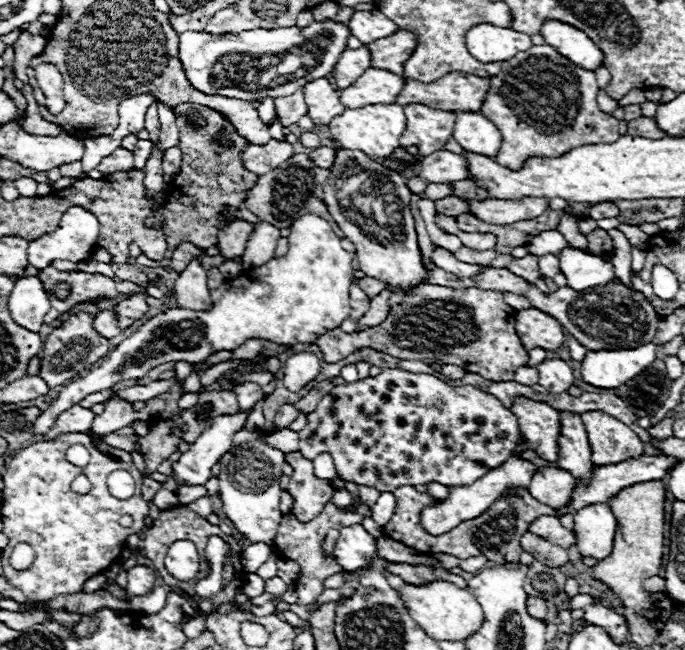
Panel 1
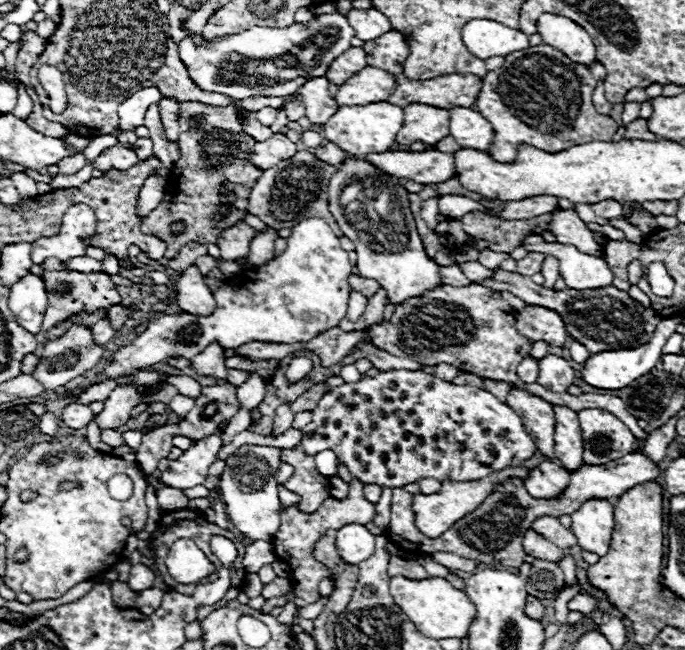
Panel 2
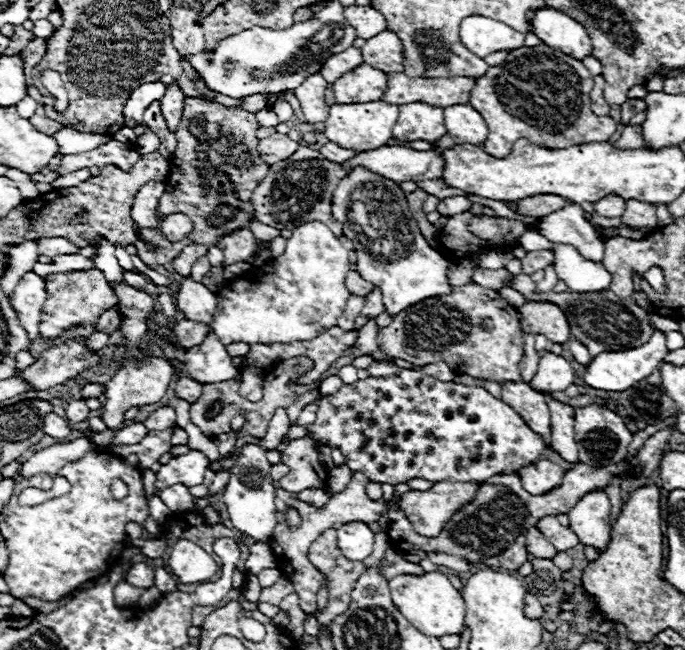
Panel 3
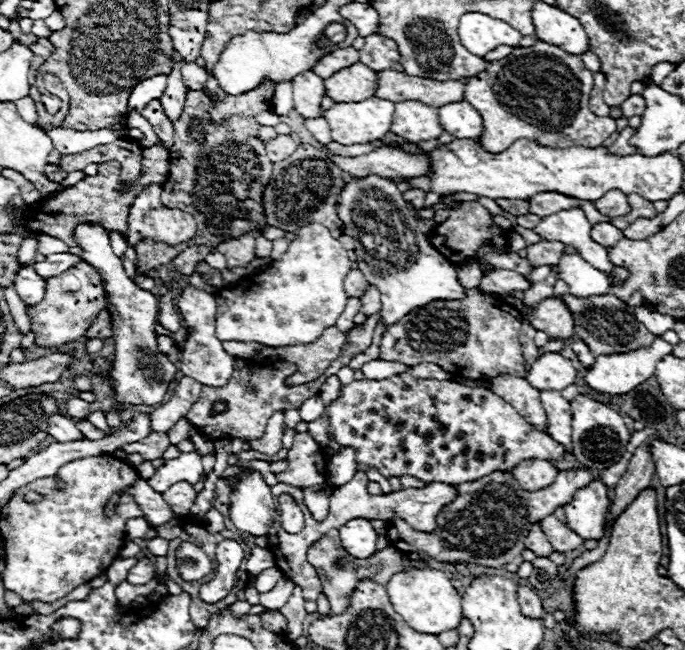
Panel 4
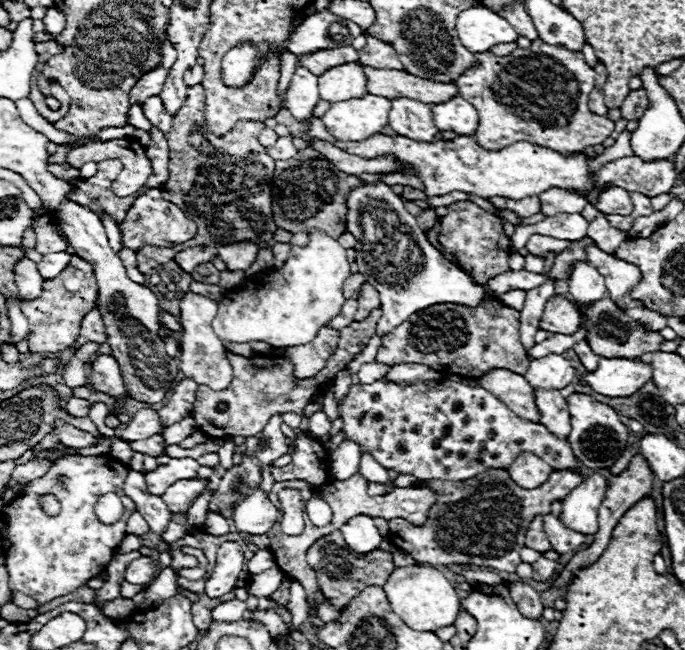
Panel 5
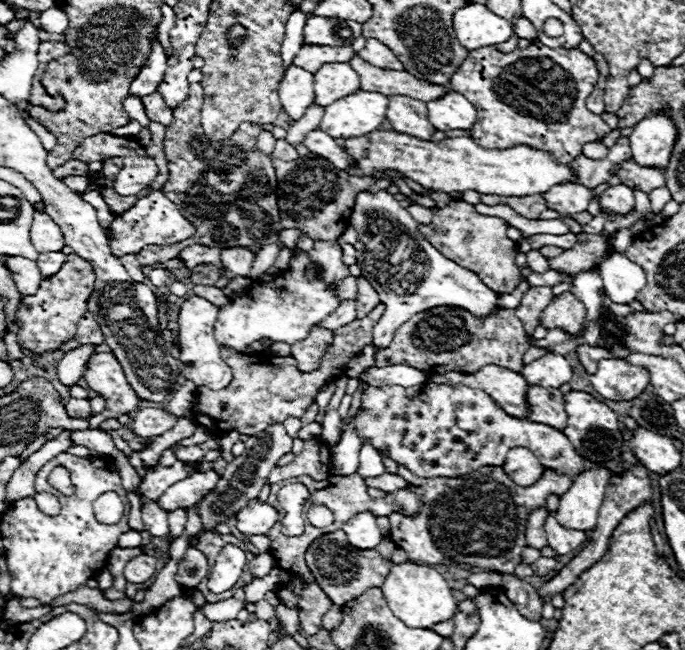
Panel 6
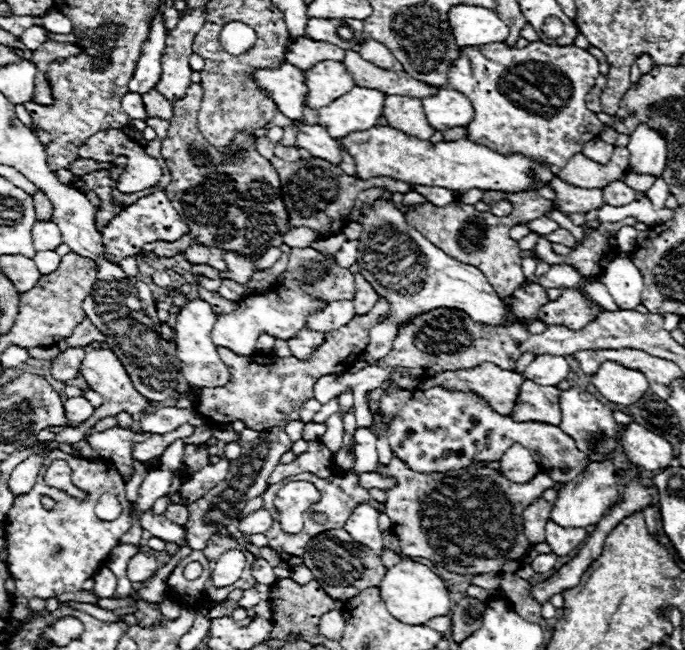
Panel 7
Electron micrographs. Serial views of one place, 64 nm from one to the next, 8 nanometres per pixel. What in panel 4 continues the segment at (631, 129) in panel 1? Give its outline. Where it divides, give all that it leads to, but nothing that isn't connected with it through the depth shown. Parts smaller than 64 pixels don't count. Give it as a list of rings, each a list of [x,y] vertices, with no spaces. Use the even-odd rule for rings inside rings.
[[[626,126],[622,132],[620,132],[620,136],[618,136],[618,140],[608,148],[608,152],[612,152],[612,154],[618,154],[618,156],[628,156],[628,154],[634,154],[636,152],[636,148],[634,146],[630,146],[630,138],[636,134],[636,130],[634,128],[630,128],[630,126]]]

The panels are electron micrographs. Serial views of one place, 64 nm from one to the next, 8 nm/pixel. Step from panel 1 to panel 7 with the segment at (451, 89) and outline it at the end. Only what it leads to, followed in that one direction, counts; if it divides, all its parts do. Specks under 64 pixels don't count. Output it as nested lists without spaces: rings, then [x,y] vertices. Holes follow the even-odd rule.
[[[346,50],[342,64],[348,70],[348,74],[356,80],[356,84],[360,84],[364,88],[376,88],[384,94],[416,96],[422,100],[424,96],[432,96],[432,92],[436,92],[434,86],[418,82],[418,80],[410,78],[406,72],[396,74],[396,72],[378,68],[378,66],[366,62],[358,52],[352,52],[352,50]]]

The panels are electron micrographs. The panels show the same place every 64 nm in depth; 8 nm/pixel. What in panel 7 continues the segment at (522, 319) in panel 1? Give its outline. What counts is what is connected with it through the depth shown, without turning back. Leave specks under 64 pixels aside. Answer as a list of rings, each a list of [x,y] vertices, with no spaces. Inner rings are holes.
[[[564,290],[556,300],[544,304],[538,318],[544,324],[564,324],[572,330],[582,330],[602,312],[598,304],[592,304],[580,290]]]

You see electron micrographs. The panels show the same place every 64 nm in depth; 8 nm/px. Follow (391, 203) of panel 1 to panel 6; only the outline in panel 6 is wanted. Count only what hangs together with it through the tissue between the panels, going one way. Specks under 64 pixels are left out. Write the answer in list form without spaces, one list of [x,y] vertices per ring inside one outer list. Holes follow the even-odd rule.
[[[380,190],[378,194],[360,192],[352,206],[350,224],[356,226],[358,240],[364,244],[364,254],[358,260],[362,276],[376,288],[380,300],[386,304],[384,316],[372,328],[376,352],[386,350],[400,324],[418,312],[436,306],[458,306],[476,318],[486,318],[498,308],[498,294],[492,292],[478,274],[458,266],[424,240],[416,220],[386,190]]]

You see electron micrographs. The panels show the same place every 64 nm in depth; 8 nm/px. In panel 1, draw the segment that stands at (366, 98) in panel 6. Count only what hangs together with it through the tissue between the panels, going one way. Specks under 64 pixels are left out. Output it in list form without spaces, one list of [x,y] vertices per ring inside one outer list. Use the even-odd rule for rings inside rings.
[[[370,104],[364,108],[344,108],[340,116],[336,116],[328,124],[328,136],[338,142],[346,150],[360,150],[366,156],[390,156],[400,144],[398,138],[406,128],[406,116],[404,108],[398,104]]]

